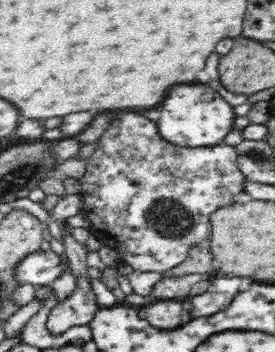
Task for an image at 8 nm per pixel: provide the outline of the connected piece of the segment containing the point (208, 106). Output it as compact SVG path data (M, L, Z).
M178 85L172 87L168 97L162 101L160 119L156 121L158 133L168 142L180 147L199 148L222 143L231 131L230 125L235 115L232 106L228 105L214 89L204 85Z

